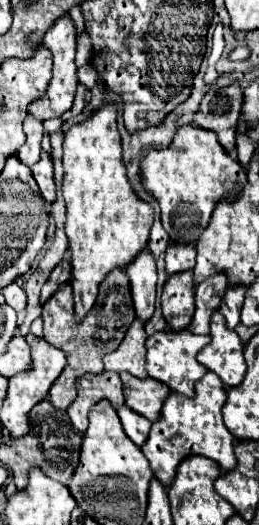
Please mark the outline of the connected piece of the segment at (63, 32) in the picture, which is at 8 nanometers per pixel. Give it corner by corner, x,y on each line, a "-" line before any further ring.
61,16
61,20
57,20
57,24
53,24
53,28
49,28
49,32
45,34
45,48
51,50
53,54
53,78
49,82
47,88
47,96
37,100
37,104
29,106
29,114
35,116
37,120
49,120
49,118
59,118
63,112
71,110
73,100
75,100
75,92
77,92
77,66
75,66
75,52
77,52
77,36
75,36
75,28
69,16

